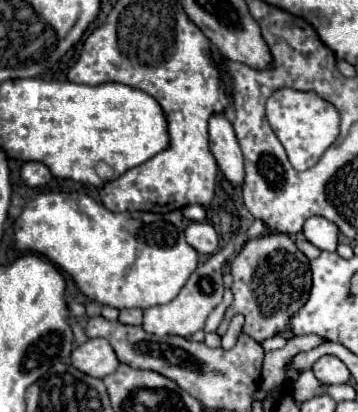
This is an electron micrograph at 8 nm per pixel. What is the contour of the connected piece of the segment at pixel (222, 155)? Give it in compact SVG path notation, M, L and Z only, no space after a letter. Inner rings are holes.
M214 115L210 119L210 151L232 187L244 185L244 161L242 151L236 141L232 123L224 115Z

